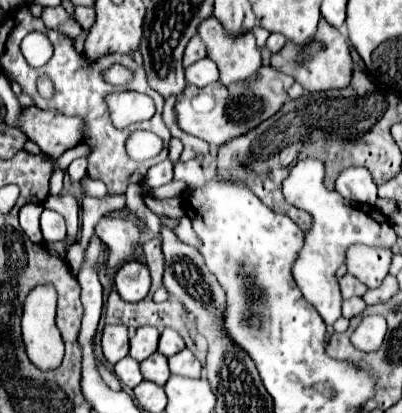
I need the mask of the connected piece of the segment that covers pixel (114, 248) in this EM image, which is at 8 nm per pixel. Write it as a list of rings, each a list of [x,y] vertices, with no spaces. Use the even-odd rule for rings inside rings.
[[[117,216],[101,218],[101,222],[95,226],[95,234],[109,248],[107,266],[117,268],[129,256],[133,256],[135,250],[143,246],[145,232],[147,232],[145,226],[125,220],[125,218],[117,218]]]

